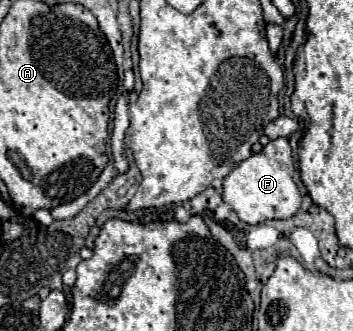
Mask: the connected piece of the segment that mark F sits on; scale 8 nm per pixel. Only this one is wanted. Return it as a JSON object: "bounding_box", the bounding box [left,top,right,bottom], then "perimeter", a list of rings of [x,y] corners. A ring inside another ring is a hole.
{"bounding_box":[224,138,300,224],"perimeter":[[[288,138],[270,140],[262,152],[252,154],[248,160],[238,164],[226,178],[224,178],[224,202],[232,206],[238,218],[246,224],[260,224],[272,218],[292,218],[300,208],[300,192],[292,180],[294,162]]]}

